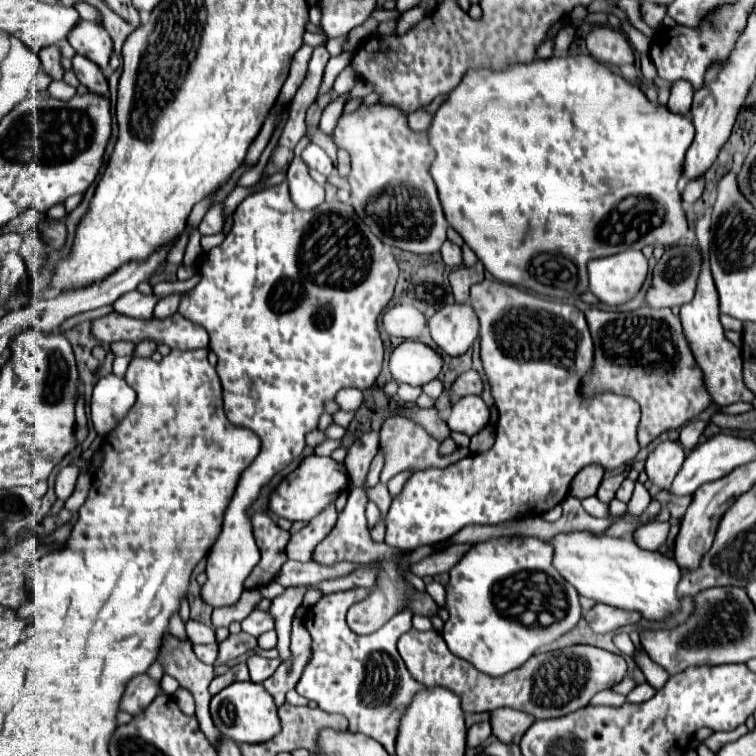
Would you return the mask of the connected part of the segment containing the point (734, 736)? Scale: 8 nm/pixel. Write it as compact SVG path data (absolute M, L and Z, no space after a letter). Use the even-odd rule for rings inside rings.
M742 724L740 728L730 730L730 732L722 732L722 734L716 734L716 732L714 732L710 738L706 738L706 740L704 740L704 744L706 744L714 754L718 754L718 750L720 750L724 744L738 740L738 738L740 738L740 736L744 736L746 732L748 732L748 728Z

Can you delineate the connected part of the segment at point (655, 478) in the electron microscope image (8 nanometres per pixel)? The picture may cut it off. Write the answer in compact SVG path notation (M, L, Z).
M660 442L650 454L648 454L648 460L646 460L646 474L648 474L648 480L662 488L662 490L668 490L676 478L676 474L680 472L682 468L682 446L676 444L676 442Z

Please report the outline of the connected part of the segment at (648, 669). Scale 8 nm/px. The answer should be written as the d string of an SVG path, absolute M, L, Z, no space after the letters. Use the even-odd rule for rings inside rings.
M636 650L636 652L634 652L634 662L636 662L636 664L640 666L640 670L644 672L648 684L652 684L656 690L658 690L660 686L664 686L666 680L670 678L670 674L668 674L662 666L654 664L644 650Z

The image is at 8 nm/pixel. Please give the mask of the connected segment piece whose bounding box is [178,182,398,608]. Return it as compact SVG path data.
M286 182L282 184L276 184L276 186L270 186L270 188L264 188L262 192L254 192L250 194L238 208L236 208L236 214L234 214L234 226L230 230L230 234L224 238L224 242L216 248L212 248L204 260L202 260L202 266L200 266L200 272L202 272L202 280L200 284L190 290L182 302L180 302L180 308L178 312L182 316L186 316L188 320L200 324L206 328L206 332L210 334L210 350L218 356L218 376L220 376L220 382L222 382L222 396L224 396L224 410L226 410L226 416L228 420L234 424L234 426L242 426L242 428L248 428L252 432L256 432L262 440L262 448L260 448L260 454L256 456L256 460L246 468L246 472L242 474L240 478L240 484L236 488L236 496L232 498L228 510L226 510L226 516L224 516L224 526L222 526L222 534L220 538L216 540L216 544L212 546L210 554L208 554L208 564L206 564L206 584L202 586L200 590L200 596L202 596L202 602L212 606L212 608L222 608L222 606L232 606L240 600L240 594L244 590L244 580L248 578L248 574L252 572L252 568L258 564L260 560L260 552L258 552L258 546L254 542L254 536L252 536L252 526L250 526L250 518L246 516L246 508L258 498L260 494L260 488L264 484L268 484L272 480L272 476L286 468L294 456L302 454L304 450L304 436L306 432L314 430L316 424L318 424L318 418L322 416L324 412L324 400L334 400L334 394L342 388L348 388L348 386L358 386L360 384L360 390L366 390L370 388L378 374L380 374L380 368L382 368L382 354L384 354L384 348L382 348L382 340L380 340L380 332L378 332L378 316L382 314L382 310L386 308L386 304L390 302L392 294L394 294L394 286L396 286L396 280L398 280L398 264L396 264L396 258L394 254L390 252L388 246L384 246L372 232L370 228L356 216L356 212L352 212L352 206L350 204L342 204L338 200L334 202L326 202L326 208L324 208L324 224L314 224L314 216L312 212L300 212L294 208L290 196L288 196L288 186Z

